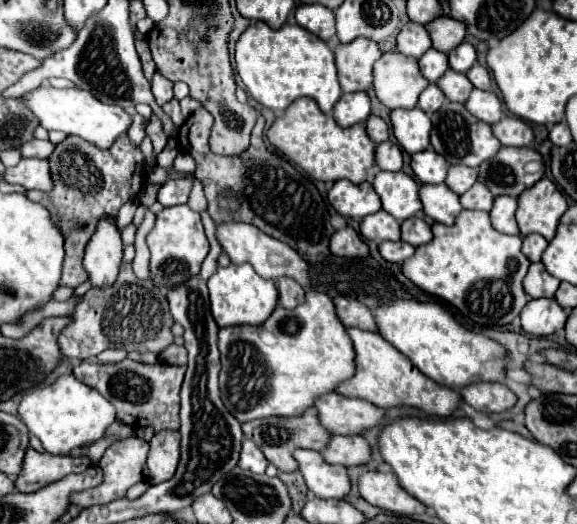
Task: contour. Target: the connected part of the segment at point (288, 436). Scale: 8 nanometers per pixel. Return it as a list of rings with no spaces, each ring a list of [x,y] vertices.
[[[308,408],[300,416],[290,416],[290,418],[278,418],[278,420],[252,420],[242,424],[242,432],[248,440],[252,440],[266,456],[270,464],[274,464],[282,472],[294,472],[298,468],[296,460],[292,458],[292,452],[296,448],[310,448],[310,450],[320,450],[328,444],[330,432],[320,426],[316,420],[316,408]]]

